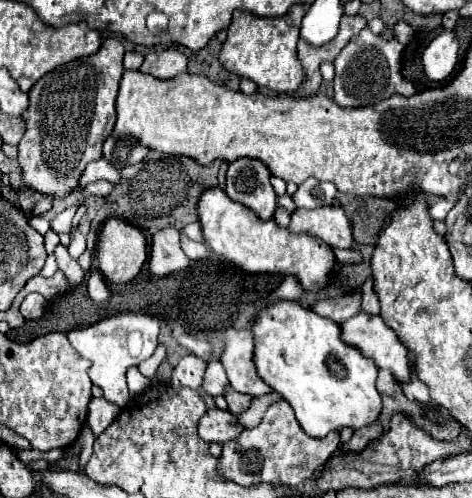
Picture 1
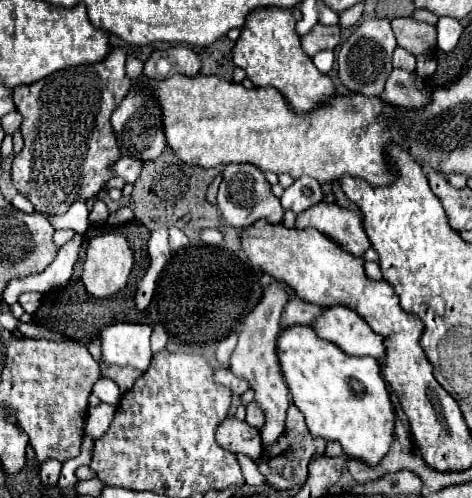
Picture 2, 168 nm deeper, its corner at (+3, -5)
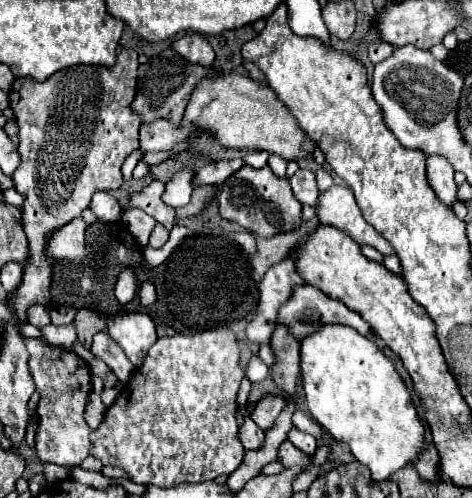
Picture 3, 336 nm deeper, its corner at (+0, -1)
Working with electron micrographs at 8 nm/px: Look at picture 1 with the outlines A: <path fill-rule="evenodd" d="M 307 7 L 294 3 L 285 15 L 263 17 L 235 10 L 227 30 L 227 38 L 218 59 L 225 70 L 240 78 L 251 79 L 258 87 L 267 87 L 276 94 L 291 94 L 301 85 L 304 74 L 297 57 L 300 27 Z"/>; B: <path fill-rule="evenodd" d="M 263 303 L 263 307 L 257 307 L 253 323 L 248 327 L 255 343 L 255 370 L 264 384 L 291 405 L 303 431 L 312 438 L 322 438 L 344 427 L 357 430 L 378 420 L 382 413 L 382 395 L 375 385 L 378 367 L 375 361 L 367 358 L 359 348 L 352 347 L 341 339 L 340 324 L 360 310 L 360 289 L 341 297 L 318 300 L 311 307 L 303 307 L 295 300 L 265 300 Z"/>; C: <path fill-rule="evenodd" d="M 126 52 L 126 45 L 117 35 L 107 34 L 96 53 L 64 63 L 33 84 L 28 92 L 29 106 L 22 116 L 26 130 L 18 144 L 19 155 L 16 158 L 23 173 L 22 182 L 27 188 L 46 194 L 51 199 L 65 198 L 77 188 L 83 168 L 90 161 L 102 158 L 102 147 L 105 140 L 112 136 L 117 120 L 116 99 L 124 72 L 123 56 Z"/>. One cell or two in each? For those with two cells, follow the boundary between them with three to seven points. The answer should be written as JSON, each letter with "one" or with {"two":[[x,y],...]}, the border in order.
{"A":"one","B":{"two":[[309,308],[312,308],[320,315],[335,320],[339,324]]},"C":"one"}

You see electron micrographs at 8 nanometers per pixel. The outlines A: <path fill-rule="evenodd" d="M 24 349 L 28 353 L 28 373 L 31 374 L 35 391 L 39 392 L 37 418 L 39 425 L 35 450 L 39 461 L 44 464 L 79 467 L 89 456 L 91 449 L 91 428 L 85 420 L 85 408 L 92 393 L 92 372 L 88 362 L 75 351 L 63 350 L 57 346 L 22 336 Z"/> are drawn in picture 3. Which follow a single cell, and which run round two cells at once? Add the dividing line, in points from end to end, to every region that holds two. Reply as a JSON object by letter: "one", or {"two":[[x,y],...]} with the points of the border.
{"A":"one"}

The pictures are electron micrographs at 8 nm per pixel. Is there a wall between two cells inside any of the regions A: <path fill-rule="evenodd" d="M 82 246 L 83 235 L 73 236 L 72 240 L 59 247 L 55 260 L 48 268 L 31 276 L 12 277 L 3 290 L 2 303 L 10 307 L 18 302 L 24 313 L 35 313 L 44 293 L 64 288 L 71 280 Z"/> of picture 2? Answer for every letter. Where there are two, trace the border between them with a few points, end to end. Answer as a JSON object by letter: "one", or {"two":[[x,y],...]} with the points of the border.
{"A":{"two":[[42,294],[25,291],[17,298],[17,301]]}}

